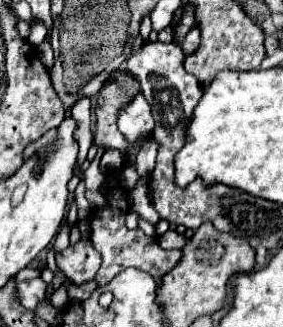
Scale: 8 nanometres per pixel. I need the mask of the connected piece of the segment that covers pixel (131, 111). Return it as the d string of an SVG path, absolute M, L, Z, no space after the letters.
M139 92L139 96L135 96L135 100L131 100L131 104L127 104L123 108L123 112L119 112L117 126L131 144L127 154L133 154L133 144L139 140L139 136L151 134L153 116L151 116L151 108L141 92Z

